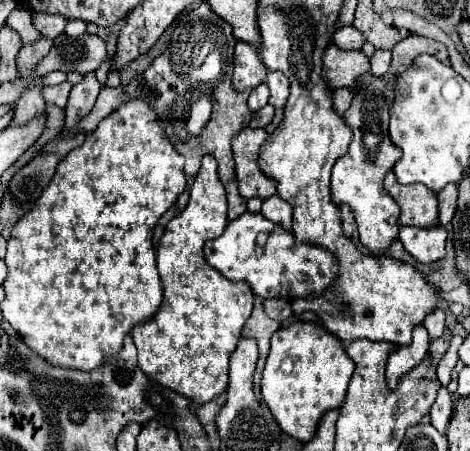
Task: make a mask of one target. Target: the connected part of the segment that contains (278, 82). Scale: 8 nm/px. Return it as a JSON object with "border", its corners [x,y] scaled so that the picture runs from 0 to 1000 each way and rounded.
{"border":[[[570,160],[570,173],[566,173],[566,186],[574,195],[574,217],[570,217],[570,231],[579,231],[583,239],[600,239],[613,222],[613,173],[600,169],[600,160]]]}

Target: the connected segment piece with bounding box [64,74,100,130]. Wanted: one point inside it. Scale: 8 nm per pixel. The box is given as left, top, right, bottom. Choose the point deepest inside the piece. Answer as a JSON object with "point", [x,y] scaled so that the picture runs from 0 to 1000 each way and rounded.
{"point":[177,211]}

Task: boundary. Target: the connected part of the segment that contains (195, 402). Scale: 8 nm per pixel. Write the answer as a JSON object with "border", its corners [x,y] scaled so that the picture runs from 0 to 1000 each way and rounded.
{"border":[[[451,346],[430,350],[430,373],[404,412],[400,457],[357,492],[332,559],[349,652],[345,674],[332,705],[281,727],[298,820],[336,851],[404,882],[409,905],[447,891],[481,865],[485,798],[540,674],[540,652],[523,625],[489,625],[434,576],[434,537],[468,523],[485,497],[481,421],[460,373],[464,364]]]}

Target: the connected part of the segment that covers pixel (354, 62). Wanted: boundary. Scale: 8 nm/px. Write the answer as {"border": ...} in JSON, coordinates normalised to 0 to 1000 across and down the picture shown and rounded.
{"border":[[[702,98],[689,120],[689,173],[711,195],[749,191],[762,169],[787,155],[783,124],[770,111],[728,111]]]}

